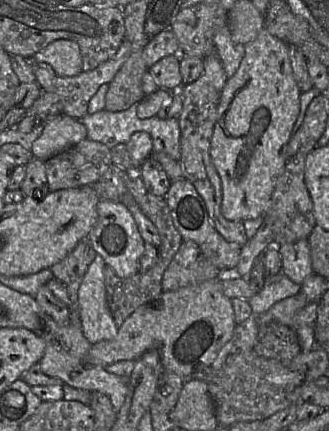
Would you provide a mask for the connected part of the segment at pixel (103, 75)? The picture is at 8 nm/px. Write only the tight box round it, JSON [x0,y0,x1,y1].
[24,40,131,122]

